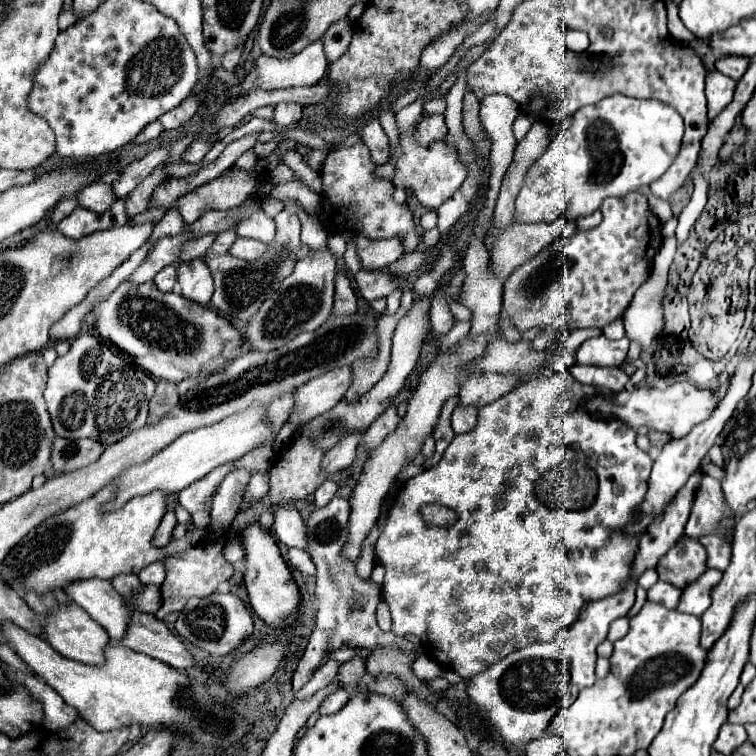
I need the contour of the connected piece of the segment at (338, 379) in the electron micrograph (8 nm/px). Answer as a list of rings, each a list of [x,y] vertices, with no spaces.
[[[352,366],[334,368],[330,372],[324,372],[322,376],[312,378],[304,386],[300,386],[294,392],[294,410],[290,414],[290,420],[296,420],[300,424],[320,416],[322,412],[328,412],[334,408],[352,386]]]

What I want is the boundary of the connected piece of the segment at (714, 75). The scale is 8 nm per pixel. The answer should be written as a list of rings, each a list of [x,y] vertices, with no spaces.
[[[710,72],[710,76],[706,76],[706,98],[708,98],[708,120],[710,122],[732,102],[736,84],[738,84],[736,80],[720,72]]]

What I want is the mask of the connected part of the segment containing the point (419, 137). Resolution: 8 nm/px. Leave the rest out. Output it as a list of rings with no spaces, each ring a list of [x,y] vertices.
[[[430,115],[425,117],[416,128],[415,139],[418,144],[426,146],[432,141],[440,140],[447,134],[444,115]]]

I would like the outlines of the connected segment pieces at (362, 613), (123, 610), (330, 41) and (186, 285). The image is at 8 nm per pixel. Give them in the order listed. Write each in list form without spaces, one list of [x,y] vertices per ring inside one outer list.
[[[332,498],[326,506],[316,508],[308,522],[306,522],[306,542],[308,542],[308,554],[312,562],[316,564],[316,598],[320,602],[318,616],[316,616],[316,628],[310,634],[308,646],[304,656],[298,662],[298,668],[292,678],[294,690],[300,690],[314,670],[318,670],[324,662],[324,656],[334,646],[354,646],[354,648],[376,648],[376,646],[398,646],[408,652],[420,652],[412,642],[406,638],[398,638],[392,632],[382,632],[376,624],[376,606],[380,602],[380,586],[372,580],[364,580],[356,574],[354,566],[346,562],[340,556],[340,550],[346,542],[348,534],[348,516],[350,516],[350,504],[344,498]]]
[[[74,580],[66,584],[64,592],[72,602],[82,606],[100,626],[104,626],[110,640],[118,642],[124,636],[126,624],[130,622],[130,610],[126,608],[126,604],[122,604],[122,596],[114,592],[110,580]]]
[[[342,18],[338,22],[334,22],[324,36],[324,52],[328,62],[338,60],[350,46],[352,40],[352,22],[350,18]]]
[[[190,260],[178,266],[180,294],[192,302],[206,306],[212,298],[212,276],[204,260]]]

